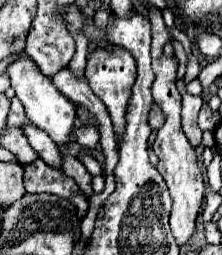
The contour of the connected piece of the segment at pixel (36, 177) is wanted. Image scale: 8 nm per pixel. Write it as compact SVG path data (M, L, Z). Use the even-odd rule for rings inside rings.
M37 158L35 162L25 166L25 190L29 194L49 192L49 194L67 198L77 206L81 218L87 212L87 196L83 196L83 192L75 184L75 180L69 178L67 174L63 174L61 170L47 166L41 158Z

